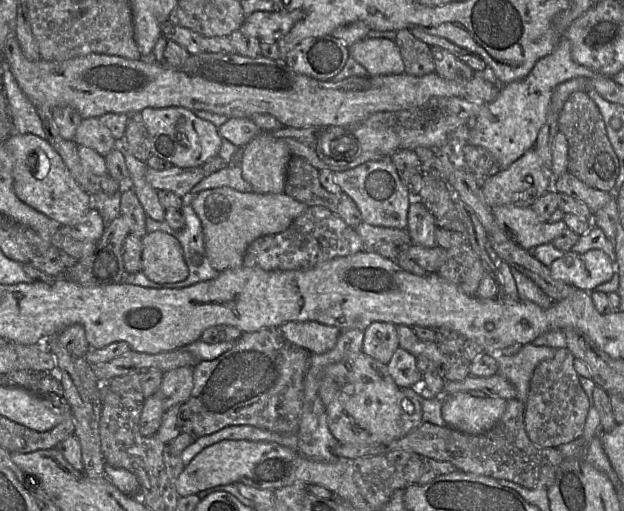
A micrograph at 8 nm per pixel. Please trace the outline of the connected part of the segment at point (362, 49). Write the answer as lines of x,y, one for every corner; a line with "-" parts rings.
366,37
349,48
349,56
372,76
405,73
400,50
393,40

